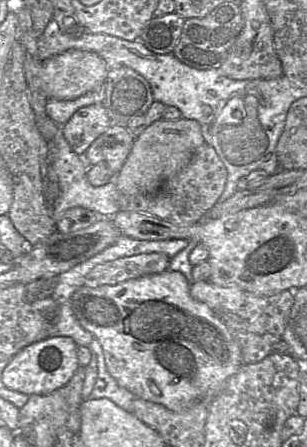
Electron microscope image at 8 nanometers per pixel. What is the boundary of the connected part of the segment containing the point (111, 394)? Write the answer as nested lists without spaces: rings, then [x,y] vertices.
[[[95,338],[90,342],[88,348],[91,351],[91,355],[96,356],[97,377],[86,399],[106,398],[118,407],[130,412],[135,396],[127,389],[119,386],[109,374],[104,362],[101,345]]]

